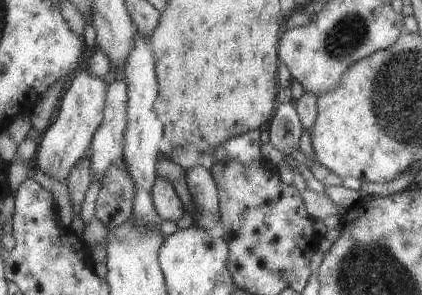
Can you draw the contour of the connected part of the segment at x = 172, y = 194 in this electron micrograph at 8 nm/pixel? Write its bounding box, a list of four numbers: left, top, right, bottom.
[151,176,187,223]

